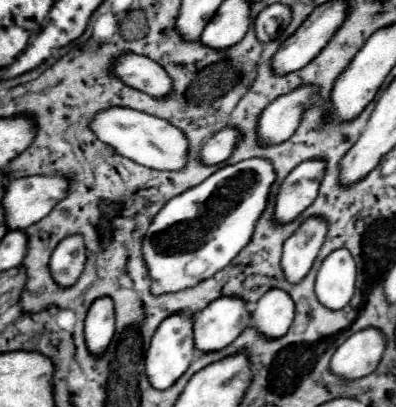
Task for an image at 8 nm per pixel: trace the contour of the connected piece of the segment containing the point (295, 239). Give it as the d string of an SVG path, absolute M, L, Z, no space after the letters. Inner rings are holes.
M310 216L284 242L282 268L288 282L300 282L308 274L324 244L326 232L328 222L322 216Z

